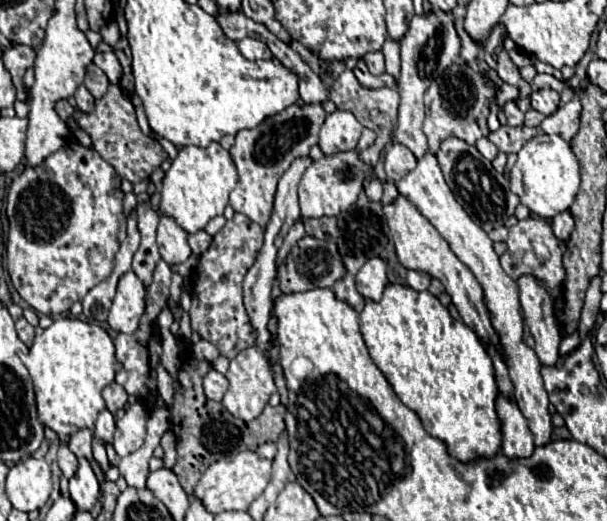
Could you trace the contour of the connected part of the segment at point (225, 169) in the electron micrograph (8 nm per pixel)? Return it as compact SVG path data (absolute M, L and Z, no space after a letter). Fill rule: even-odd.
M211 142L207 148L185 146L165 172L159 212L173 216L177 224L189 234L203 230L211 218L223 214L229 202L229 192L235 188L237 180L239 176L235 162L229 150L225 150L219 142Z

